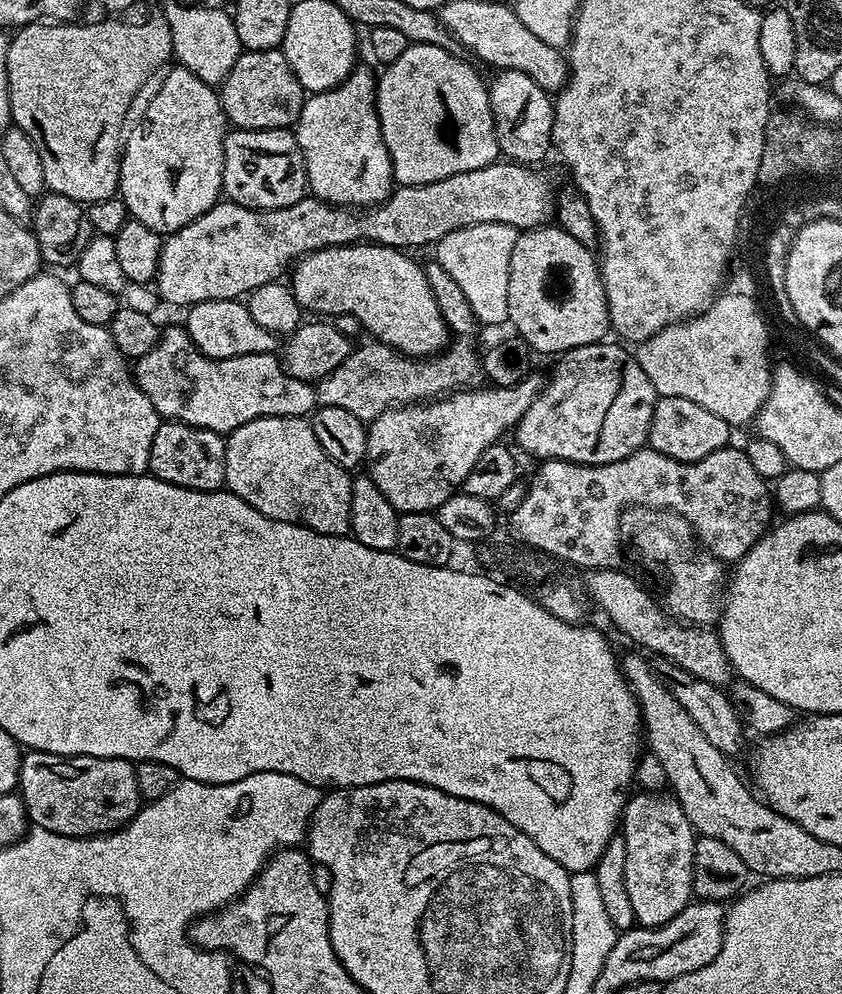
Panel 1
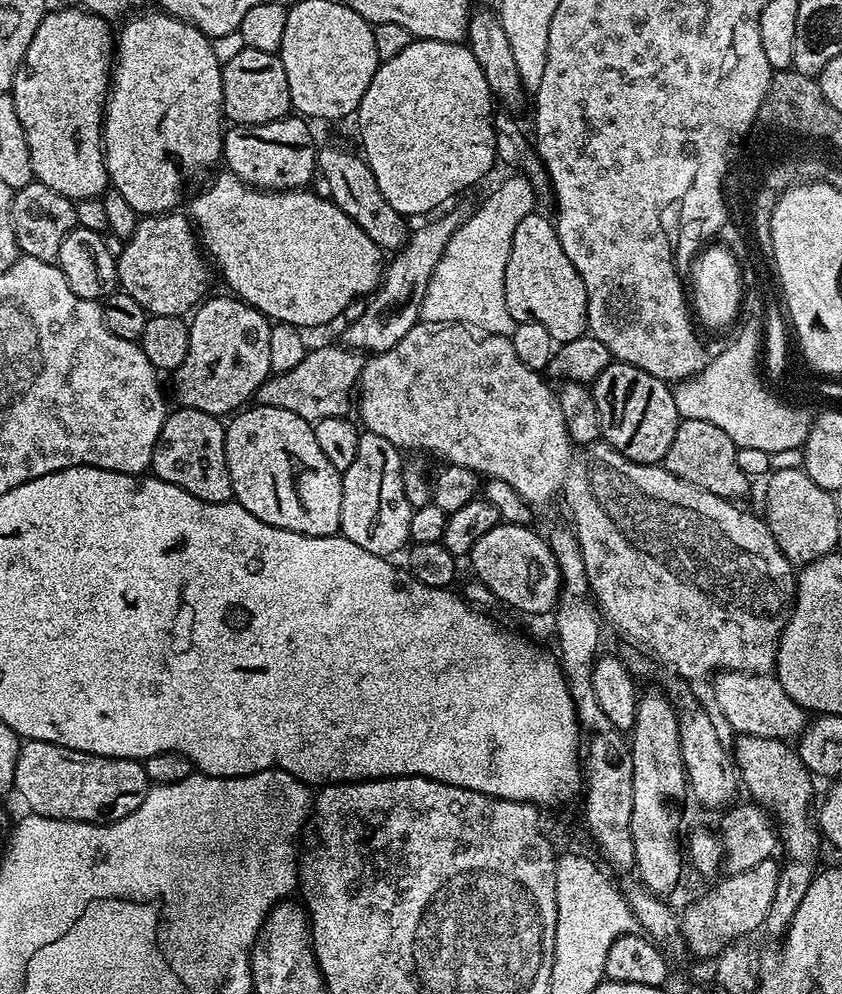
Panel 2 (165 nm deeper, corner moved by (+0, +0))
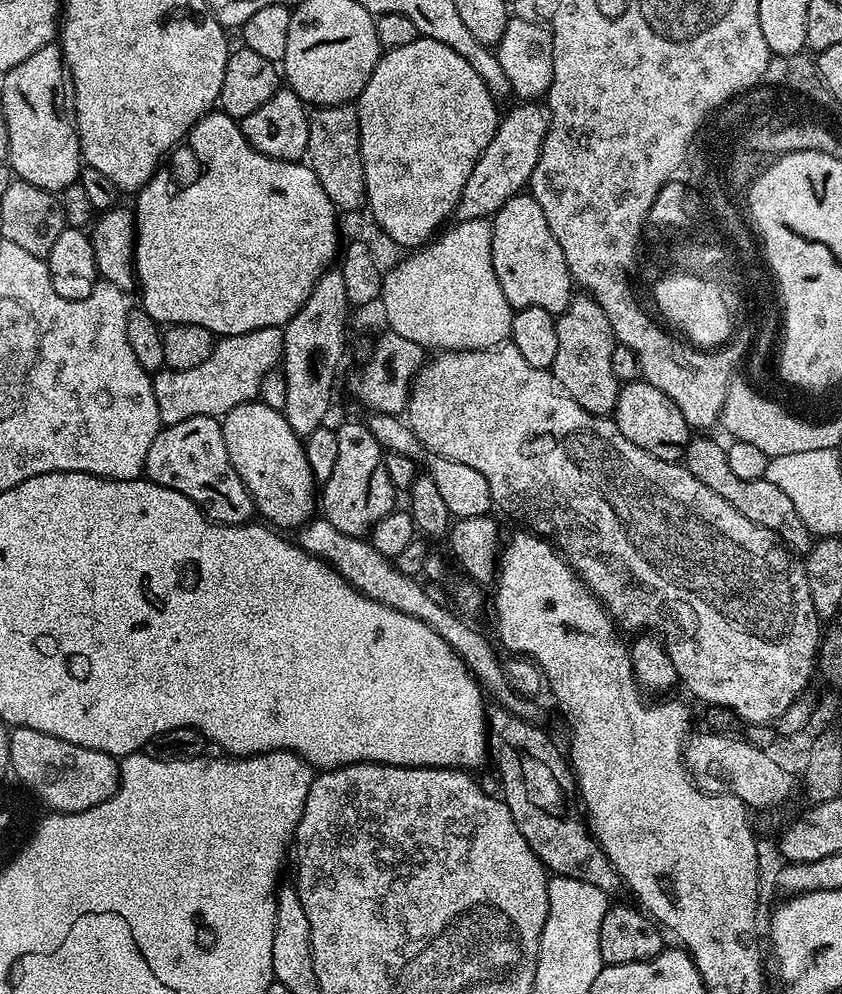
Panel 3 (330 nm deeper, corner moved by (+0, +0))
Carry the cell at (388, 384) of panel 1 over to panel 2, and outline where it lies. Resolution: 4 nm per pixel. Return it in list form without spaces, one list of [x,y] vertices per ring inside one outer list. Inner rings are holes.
[[[421,322],[415,324],[402,337],[402,342],[398,342],[398,346],[369,355],[365,359],[358,385],[358,412],[360,408],[361,420],[359,423],[367,431],[382,434],[386,442],[401,450],[426,448],[430,452],[438,452],[441,461],[466,466],[484,478],[507,482],[510,486],[514,486],[514,490],[518,490],[518,494],[522,494],[522,498],[528,501],[529,505],[548,504],[560,492],[565,506],[568,507],[568,516],[572,519],[570,527],[576,533],[576,541],[582,550],[582,562],[586,562],[586,578],[592,588],[599,615],[605,621],[608,619],[620,631],[622,639],[629,640],[636,650],[647,654],[657,665],[665,664],[679,679],[695,682],[703,676],[711,677],[722,672],[771,673],[776,667],[780,636],[784,633],[784,625],[796,603],[797,573],[791,561],[778,548],[778,543],[768,529],[766,520],[759,515],[756,517],[743,512],[742,509],[736,508],[740,506],[731,500],[723,500],[720,496],[710,494],[690,482],[682,482],[682,478],[670,474],[660,464],[634,462],[618,450],[614,450],[607,442],[595,442],[583,446],[577,444],[568,433],[566,418],[562,418],[560,397],[547,382],[549,383],[537,369],[526,366],[526,362],[518,358],[509,337],[490,336],[469,328],[466,324]]]

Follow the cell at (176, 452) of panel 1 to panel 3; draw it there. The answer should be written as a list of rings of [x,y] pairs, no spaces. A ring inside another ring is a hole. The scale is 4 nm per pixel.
[[[195,416],[177,424],[161,427],[150,442],[150,454],[146,454],[144,470],[147,479],[178,490],[190,502],[203,510],[204,515],[217,524],[247,524],[253,519],[252,496],[246,490],[238,470],[226,454],[226,442],[220,429],[221,421],[214,416]]]

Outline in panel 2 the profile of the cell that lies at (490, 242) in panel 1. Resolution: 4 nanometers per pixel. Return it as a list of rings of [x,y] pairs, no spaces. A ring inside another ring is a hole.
[[[523,174],[508,176],[484,201],[476,213],[469,215],[462,226],[446,242],[446,250],[442,258],[438,258],[438,266],[434,266],[434,274],[426,286],[426,294],[422,298],[420,319],[423,322],[435,324],[466,324],[478,332],[490,336],[506,336],[511,338],[516,329],[516,319],[510,314],[506,306],[506,262],[510,262],[510,250],[514,242],[514,230],[518,230],[518,222],[526,218],[531,212],[537,211],[538,197],[534,186]]]

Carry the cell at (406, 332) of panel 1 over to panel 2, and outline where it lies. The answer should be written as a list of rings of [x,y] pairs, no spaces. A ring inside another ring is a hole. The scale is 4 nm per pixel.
[[[227,170],[221,172],[221,176],[201,196],[193,198],[190,219],[198,229],[201,249],[206,253],[207,259],[214,265],[215,271],[217,268],[220,271],[221,278],[228,283],[227,291],[231,295],[243,300],[251,308],[257,308],[262,315],[268,317],[269,321],[278,324],[292,324],[295,328],[309,330],[308,328],[316,328],[319,324],[328,324],[331,320],[339,321],[348,304],[367,297],[380,287],[386,267],[386,260],[382,255],[381,248],[375,245],[367,237],[367,234],[344,214],[336,204],[333,204],[330,199],[324,196],[322,198],[316,192],[308,192],[312,190],[293,190],[291,192],[257,190],[251,186],[246,186],[244,181],[237,178],[232,172]]]

